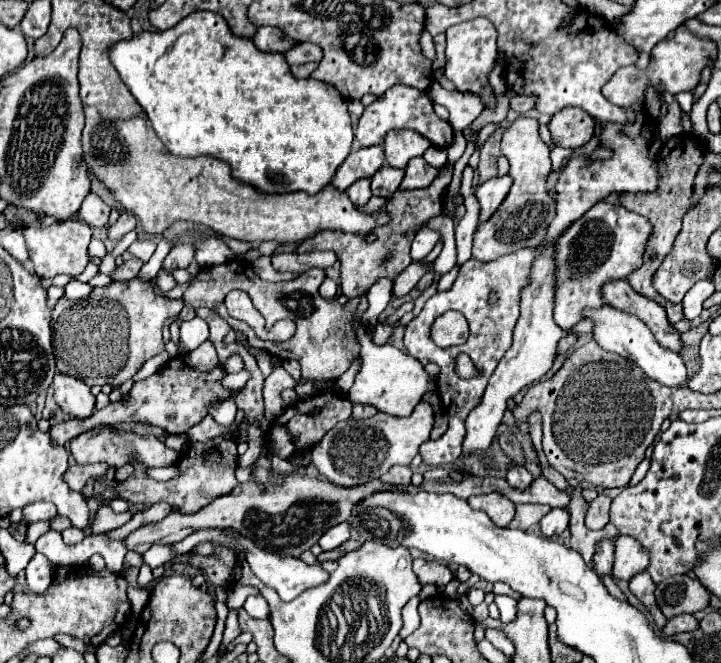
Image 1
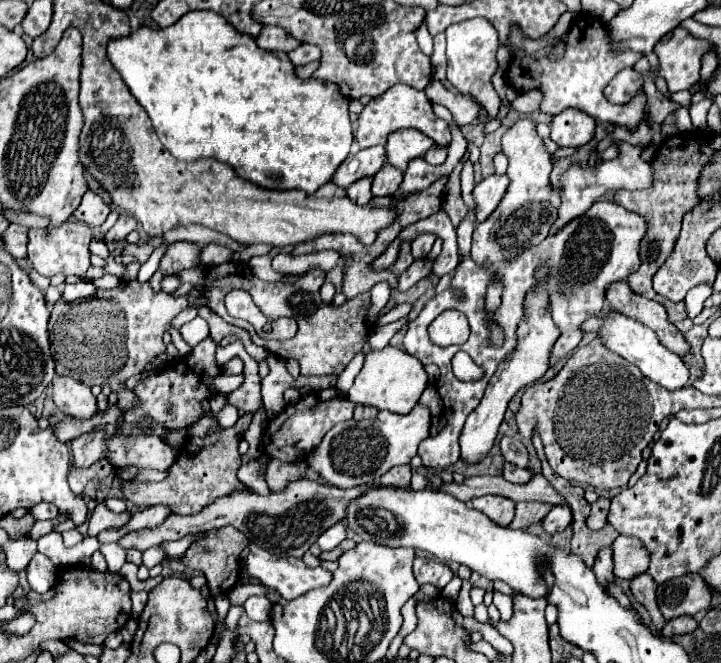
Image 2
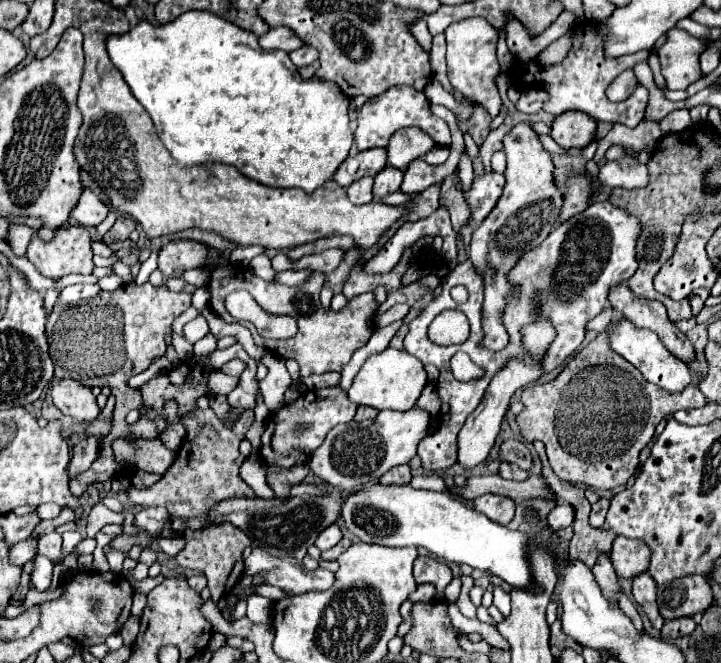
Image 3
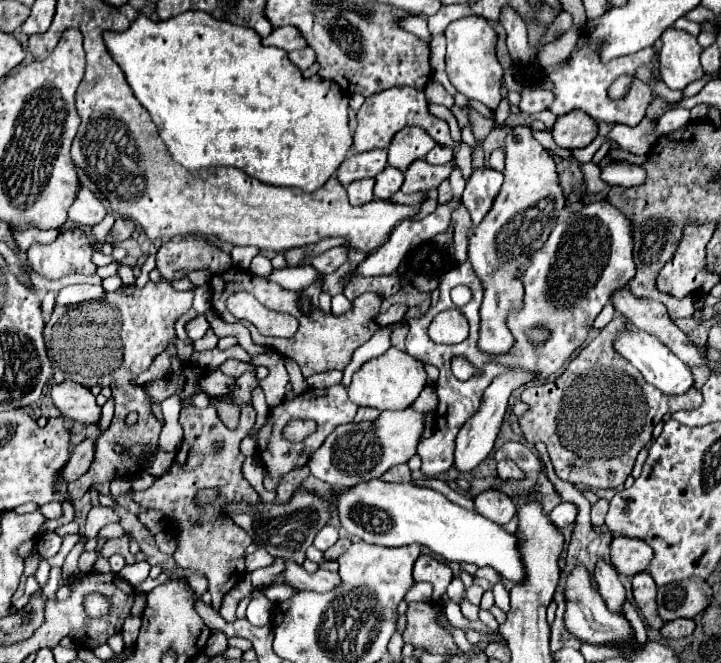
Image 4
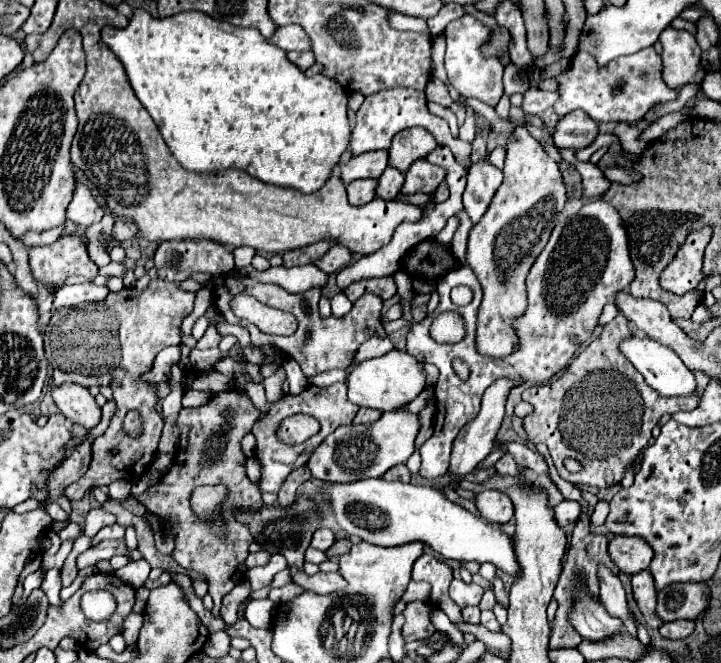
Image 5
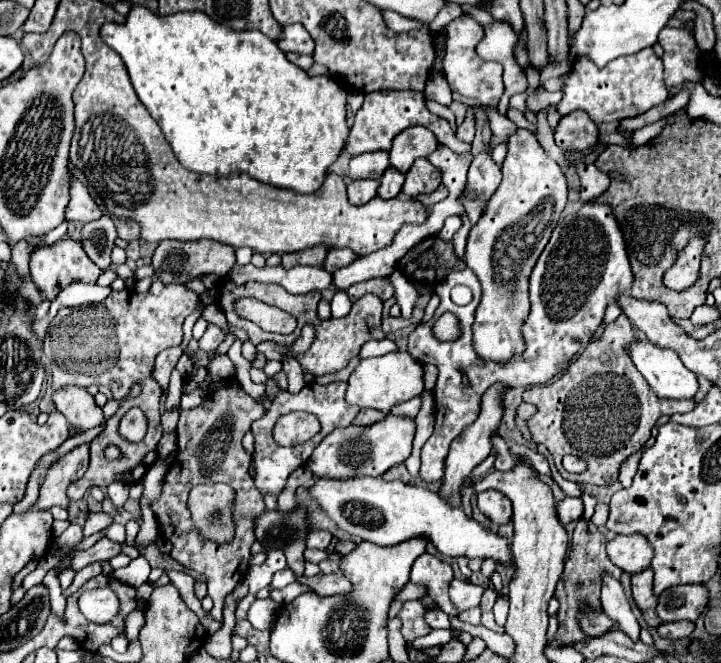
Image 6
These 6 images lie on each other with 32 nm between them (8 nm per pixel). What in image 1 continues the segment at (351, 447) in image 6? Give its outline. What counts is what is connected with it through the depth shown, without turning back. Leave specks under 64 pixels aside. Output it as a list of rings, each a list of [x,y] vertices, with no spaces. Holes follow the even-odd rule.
[[[420,402],[412,416],[398,418],[378,412],[368,420],[348,418],[338,422],[322,440],[312,448],[312,464],[318,472],[334,484],[358,486],[380,478],[394,464],[410,464],[418,454],[422,442],[430,438],[434,426],[434,410],[430,402]]]

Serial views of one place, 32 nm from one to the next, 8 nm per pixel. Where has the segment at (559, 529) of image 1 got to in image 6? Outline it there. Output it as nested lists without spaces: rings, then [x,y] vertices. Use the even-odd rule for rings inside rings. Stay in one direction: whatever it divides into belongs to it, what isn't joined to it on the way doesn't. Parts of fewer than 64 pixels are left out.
[[[564,498],[564,500],[556,506],[556,514],[558,514],[558,520],[560,520],[562,524],[580,520],[582,512],[584,512],[584,508],[582,508],[582,500],[580,500],[580,498]]]

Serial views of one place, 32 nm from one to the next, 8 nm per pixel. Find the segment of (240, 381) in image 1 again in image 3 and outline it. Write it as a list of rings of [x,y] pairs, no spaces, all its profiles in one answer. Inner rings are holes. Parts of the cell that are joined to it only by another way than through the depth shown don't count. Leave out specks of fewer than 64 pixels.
[[[216,370],[210,380],[208,380],[208,390],[210,394],[230,394],[238,386],[238,376],[228,376],[222,370]]]

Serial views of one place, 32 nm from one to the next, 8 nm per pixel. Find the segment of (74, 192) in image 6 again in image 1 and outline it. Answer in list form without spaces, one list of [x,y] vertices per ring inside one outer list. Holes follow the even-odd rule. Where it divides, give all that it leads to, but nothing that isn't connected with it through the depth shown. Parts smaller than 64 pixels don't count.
[[[88,194],[86,200],[82,202],[80,212],[76,214],[80,220],[84,220],[88,226],[92,228],[104,228],[108,224],[108,216],[110,216],[110,206],[104,204],[100,200],[100,196],[96,194]]]

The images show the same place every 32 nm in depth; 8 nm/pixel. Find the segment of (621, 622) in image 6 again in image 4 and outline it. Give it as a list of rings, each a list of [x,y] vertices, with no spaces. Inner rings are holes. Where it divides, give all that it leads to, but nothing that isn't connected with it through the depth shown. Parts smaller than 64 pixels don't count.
[[[600,560],[600,564],[596,564],[596,568],[594,568],[594,578],[598,582],[600,594],[606,600],[608,608],[614,612],[622,612],[622,602],[626,600],[626,594],[624,594],[624,588],[622,588],[612,564]]]

